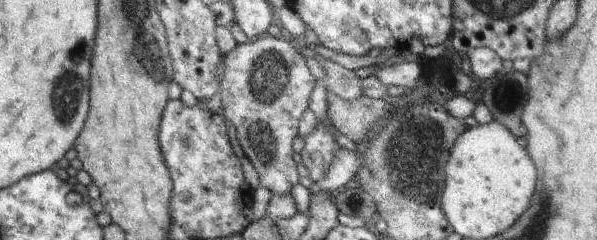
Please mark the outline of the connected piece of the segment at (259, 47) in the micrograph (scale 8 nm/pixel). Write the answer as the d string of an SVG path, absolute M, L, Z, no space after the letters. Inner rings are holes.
M266 34L247 43L238 43L223 59L225 69L218 92L222 96L222 114L236 128L240 146L258 173L260 184L253 190L252 214L255 219L260 219L268 214L266 208L270 208L270 198L274 194L289 194L292 186L298 184L300 176L292 144L298 136L300 118L309 109L316 79L310 73L306 59L300 55L298 46L286 36L278 39Z

